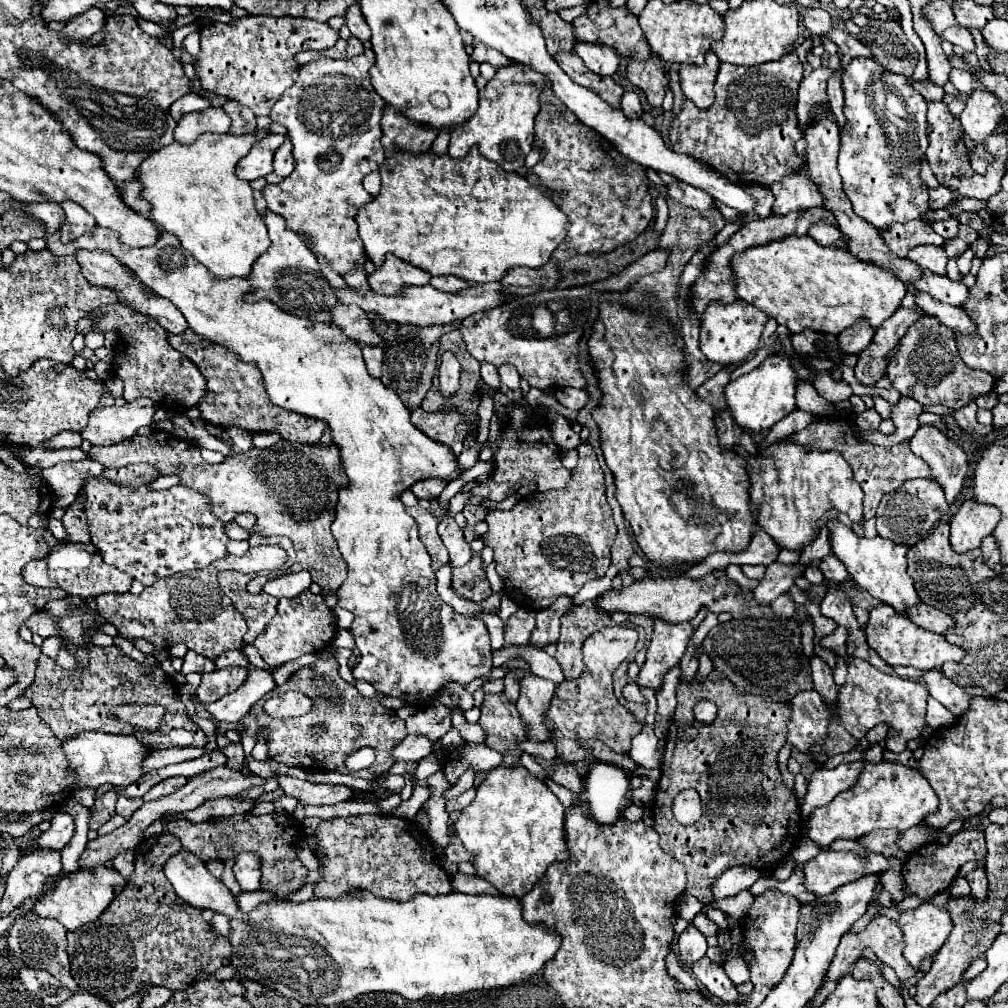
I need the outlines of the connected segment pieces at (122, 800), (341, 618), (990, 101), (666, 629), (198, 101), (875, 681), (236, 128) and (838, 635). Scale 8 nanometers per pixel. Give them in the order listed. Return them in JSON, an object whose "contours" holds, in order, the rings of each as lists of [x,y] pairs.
{"contours":[[[[119,796],[117,800],[117,814],[121,814],[123,818],[131,818],[131,814],[143,804],[143,798],[129,798],[129,796]]],[[[336,605],[332,610],[335,614],[335,618],[337,618],[337,626],[342,629],[349,629],[353,622],[353,614],[342,609],[339,605]]],[[[975,88],[969,94],[967,104],[959,114],[959,122],[965,134],[971,136],[975,142],[973,168],[977,172],[985,172],[989,166],[989,154],[985,154],[983,140],[985,136],[991,136],[997,130],[1001,116],[1003,116],[1003,106],[999,98],[989,90],[981,90],[981,88]]],[[[707,610],[697,614],[691,622],[681,624],[667,624],[667,622],[655,622],[653,638],[647,648],[647,660],[641,666],[641,672],[637,676],[639,688],[653,688],[655,692],[663,686],[663,676],[679,664],[679,660],[685,654],[687,642],[697,630],[697,626],[705,620]]],[[[189,92],[185,94],[183,98],[179,98],[173,106],[171,106],[171,116],[175,120],[179,120],[181,116],[185,116],[187,112],[197,112],[197,110],[203,110],[203,108],[209,108],[211,106],[211,100],[209,98],[203,98],[195,92]]],[[[849,658],[849,674],[847,684],[839,688],[839,718],[849,734],[853,734],[857,740],[863,738],[873,726],[879,722],[889,722],[891,728],[899,730],[897,736],[887,738],[887,750],[891,752],[903,752],[907,748],[907,742],[913,738],[919,738],[923,726],[925,726],[925,704],[927,704],[927,688],[899,678],[897,674],[883,674],[881,670],[873,668],[867,660],[861,658]]],[[[227,100],[223,110],[233,120],[233,124],[229,128],[231,134],[253,134],[255,132],[255,128],[257,128],[255,114],[247,106],[239,104],[237,100]]],[[[838,626],[832,634],[824,637],[820,641],[820,645],[823,649],[834,651],[846,660],[849,656],[846,650],[848,635],[847,628]]]]}

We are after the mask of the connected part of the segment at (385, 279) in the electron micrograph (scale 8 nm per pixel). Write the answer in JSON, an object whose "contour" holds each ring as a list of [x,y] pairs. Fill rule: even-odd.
{"contour":[[[387,254],[385,262],[367,278],[369,286],[381,294],[397,294],[397,290],[403,286],[425,286],[429,284],[429,280],[431,274],[425,274],[425,270],[417,270],[417,266],[401,262],[393,254]]]}

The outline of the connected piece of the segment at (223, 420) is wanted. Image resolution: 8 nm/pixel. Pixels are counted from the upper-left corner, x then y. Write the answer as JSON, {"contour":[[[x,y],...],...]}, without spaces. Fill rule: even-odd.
{"contour":[[[185,330],[183,334],[169,334],[169,342],[175,350],[185,354],[205,376],[207,380],[207,394],[203,400],[199,400],[197,408],[201,412],[201,418],[213,426],[239,426],[249,432],[279,432],[289,442],[319,442],[323,432],[327,430],[327,424],[317,418],[309,418],[297,412],[287,412],[275,406],[263,386],[261,372],[255,364],[241,362],[239,358],[233,358],[229,350],[221,350],[221,346],[213,346],[213,342],[205,342],[205,338],[197,338],[193,330]]]}

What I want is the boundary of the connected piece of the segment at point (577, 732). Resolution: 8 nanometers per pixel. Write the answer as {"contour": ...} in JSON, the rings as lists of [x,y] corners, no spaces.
{"contour":[[[605,628],[599,632],[593,632],[585,644],[583,644],[583,662],[585,670],[577,680],[561,682],[555,690],[555,696],[551,700],[551,708],[547,712],[547,722],[555,724],[553,742],[559,754],[559,760],[563,762],[577,762],[583,758],[591,758],[587,750],[581,748],[581,740],[595,738],[611,746],[615,752],[623,754],[631,746],[631,738],[639,734],[641,724],[633,722],[633,716],[627,714],[627,710],[619,704],[619,700],[613,694],[611,678],[615,668],[627,660],[637,644],[637,632],[633,628]]]}

